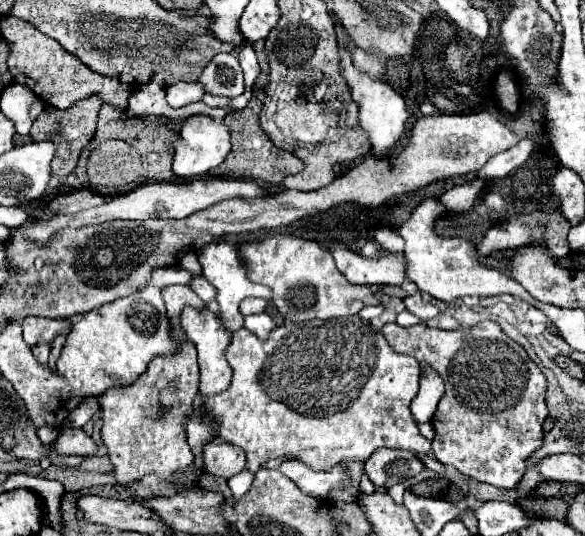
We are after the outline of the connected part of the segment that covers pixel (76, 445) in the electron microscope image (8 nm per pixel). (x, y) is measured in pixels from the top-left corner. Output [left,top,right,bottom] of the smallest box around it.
[55,427,97,457]

